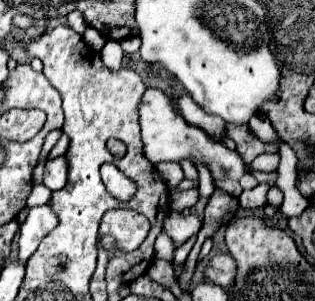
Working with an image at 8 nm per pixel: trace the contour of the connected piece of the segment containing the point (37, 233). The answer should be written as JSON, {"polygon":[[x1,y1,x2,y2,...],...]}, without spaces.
{"polygon":[[50,204,30,208,28,218,20,226,20,254,18,254,18,260,22,264,26,264,26,260,36,252,40,240,48,232,52,232,56,228,56,224,58,224,58,218,56,218,54,210,50,208]]}

